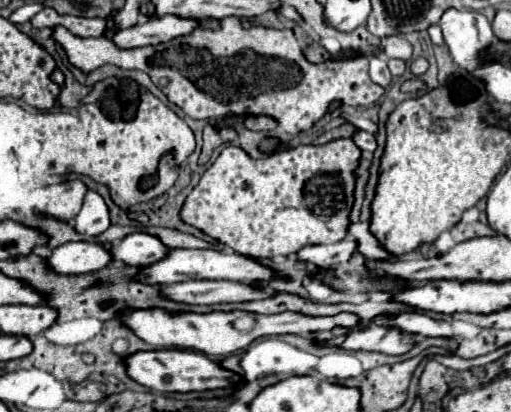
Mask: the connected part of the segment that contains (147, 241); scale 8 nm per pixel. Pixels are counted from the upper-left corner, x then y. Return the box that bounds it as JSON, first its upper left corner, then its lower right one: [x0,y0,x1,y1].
[109,232,167,268]

